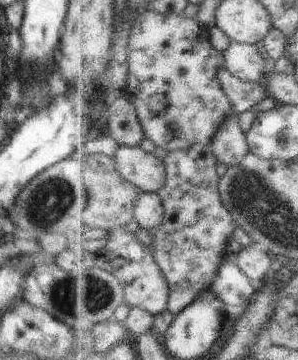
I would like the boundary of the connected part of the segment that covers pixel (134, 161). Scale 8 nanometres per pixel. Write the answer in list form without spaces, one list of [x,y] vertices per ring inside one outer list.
[[[142,145],[136,148],[121,146],[115,159],[118,170],[145,193],[160,193],[168,184],[166,161],[156,153],[149,153]]]

